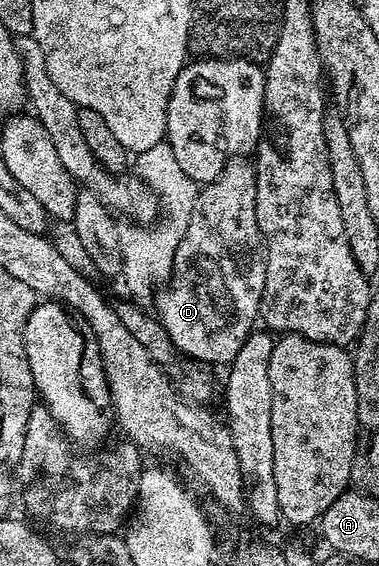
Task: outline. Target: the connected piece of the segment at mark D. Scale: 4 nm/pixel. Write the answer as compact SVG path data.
M247 157L229 159L215 182L198 188L193 213L175 250L171 278L158 292L157 318L180 355L214 365L234 361L259 319L266 260L257 225L254 162Z

